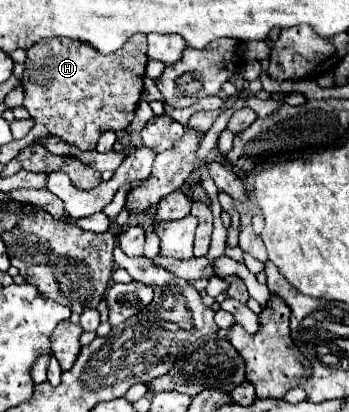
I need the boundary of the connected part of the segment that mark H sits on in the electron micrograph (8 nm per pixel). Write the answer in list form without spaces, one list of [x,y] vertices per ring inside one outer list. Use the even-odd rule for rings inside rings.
[[[133,35],[133,39],[111,55],[99,55],[93,47],[73,39],[41,39],[27,51],[23,89],[23,107],[31,113],[35,123],[47,127],[49,133],[61,137],[65,143],[81,151],[95,149],[97,139],[105,131],[125,129],[143,95],[147,61],[147,35]]]

